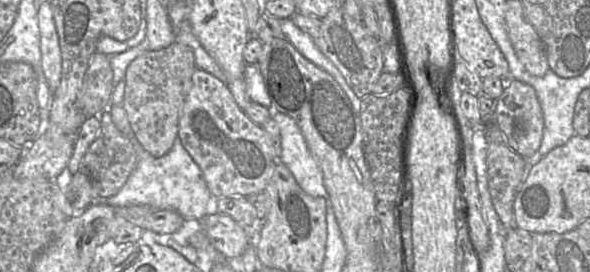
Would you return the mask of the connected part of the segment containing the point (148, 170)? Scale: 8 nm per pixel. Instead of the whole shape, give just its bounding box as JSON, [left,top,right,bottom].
[97,105,209,220]

